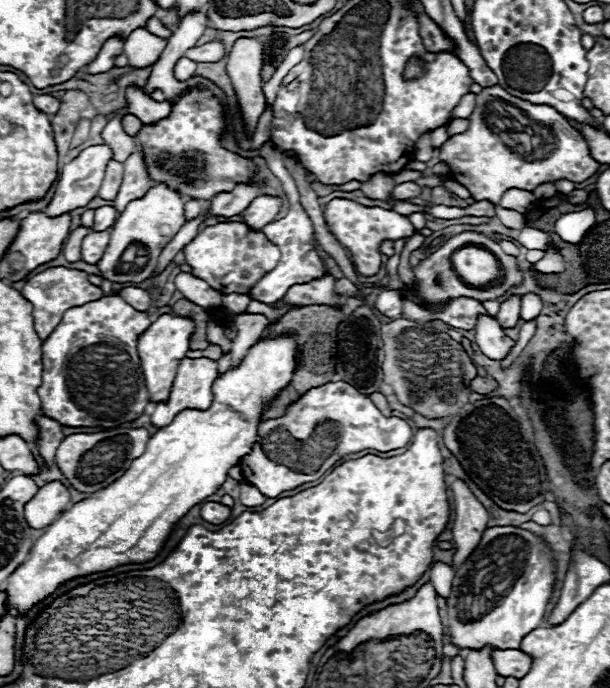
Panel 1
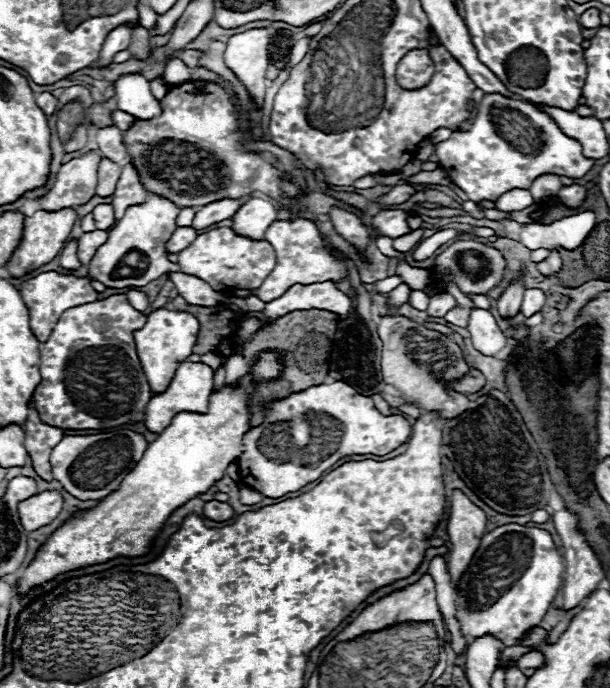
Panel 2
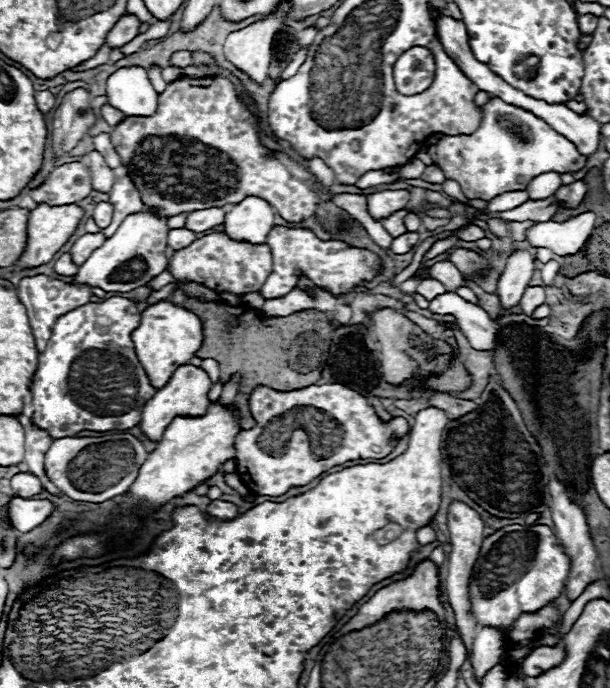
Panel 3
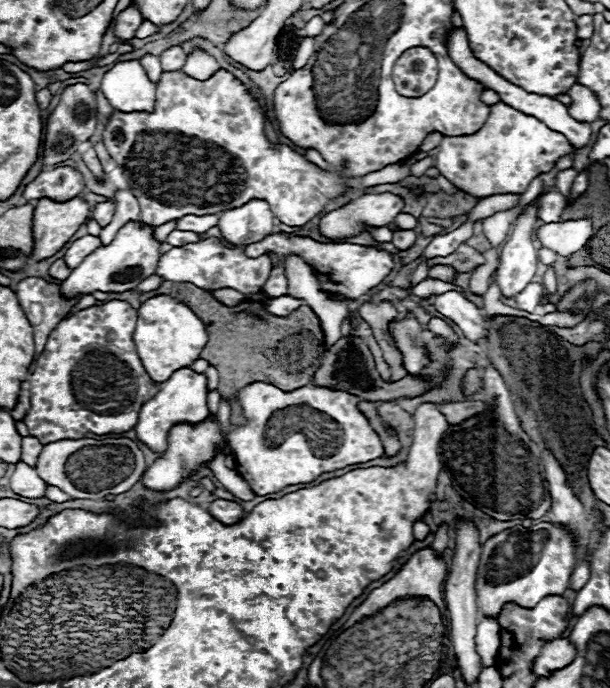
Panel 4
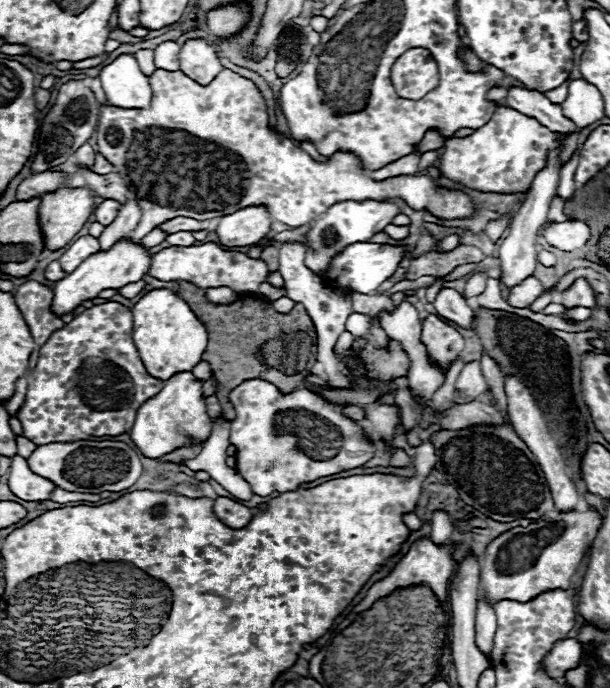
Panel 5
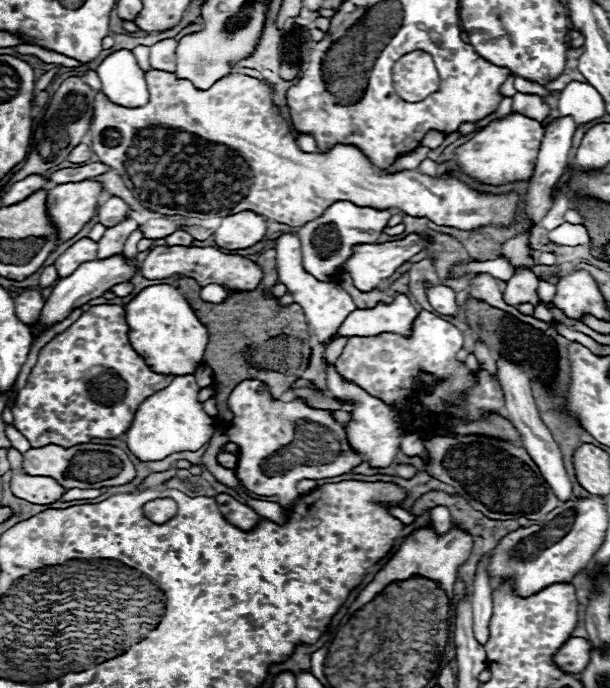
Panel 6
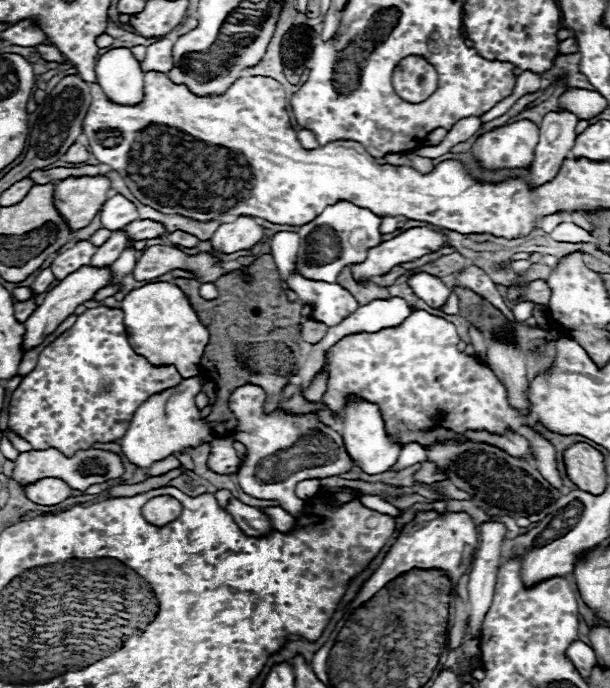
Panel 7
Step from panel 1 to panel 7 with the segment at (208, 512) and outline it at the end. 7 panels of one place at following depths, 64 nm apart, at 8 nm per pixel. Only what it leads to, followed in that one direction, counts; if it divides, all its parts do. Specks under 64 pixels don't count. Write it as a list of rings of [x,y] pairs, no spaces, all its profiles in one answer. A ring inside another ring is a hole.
[[[218,490],[214,496],[216,496],[220,508],[226,510],[234,518],[234,522],[238,524],[238,528],[244,534],[248,534],[248,536],[266,536],[266,532],[270,532],[272,524],[270,524],[268,516],[262,514],[258,508],[242,504],[228,490]]]

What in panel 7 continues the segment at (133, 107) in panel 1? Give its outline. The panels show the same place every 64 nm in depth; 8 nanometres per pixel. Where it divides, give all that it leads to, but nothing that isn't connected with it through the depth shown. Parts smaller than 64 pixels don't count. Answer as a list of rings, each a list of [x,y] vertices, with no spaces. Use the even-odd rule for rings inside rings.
[[[114,48],[96,62],[96,78],[116,104],[138,104],[144,98],[144,72],[128,48]]]

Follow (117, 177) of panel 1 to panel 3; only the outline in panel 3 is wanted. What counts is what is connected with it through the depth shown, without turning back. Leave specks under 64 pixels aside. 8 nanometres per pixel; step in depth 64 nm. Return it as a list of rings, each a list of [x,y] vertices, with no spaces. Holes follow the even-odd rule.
[[[96,150],[86,154],[86,162],[90,164],[90,170],[92,170],[94,190],[108,194],[114,186],[114,170],[106,164],[106,160]]]

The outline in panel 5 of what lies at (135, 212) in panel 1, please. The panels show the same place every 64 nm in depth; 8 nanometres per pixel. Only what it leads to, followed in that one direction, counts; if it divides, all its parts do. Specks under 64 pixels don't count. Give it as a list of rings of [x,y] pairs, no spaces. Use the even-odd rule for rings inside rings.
[[[122,238],[110,250],[106,250],[106,252],[100,250],[100,252],[88,256],[74,272],[66,274],[62,280],[56,282],[56,286],[54,286],[54,312],[58,312],[58,316],[68,314],[80,302],[96,298],[102,290],[108,290],[108,288],[118,290],[126,284],[138,282],[140,278],[144,278],[148,274],[150,262],[152,262],[152,254],[148,252],[148,248],[144,248],[140,242],[134,244],[130,238]]]

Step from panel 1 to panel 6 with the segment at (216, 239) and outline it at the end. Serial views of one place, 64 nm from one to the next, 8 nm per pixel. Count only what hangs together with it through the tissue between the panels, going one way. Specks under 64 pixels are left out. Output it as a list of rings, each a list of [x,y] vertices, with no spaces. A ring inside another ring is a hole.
[[[156,246],[142,262],[140,274],[148,280],[164,280],[178,274],[180,278],[194,278],[200,286],[220,284],[234,290],[256,290],[262,282],[262,268],[256,262],[240,254],[224,254],[216,246]]]

